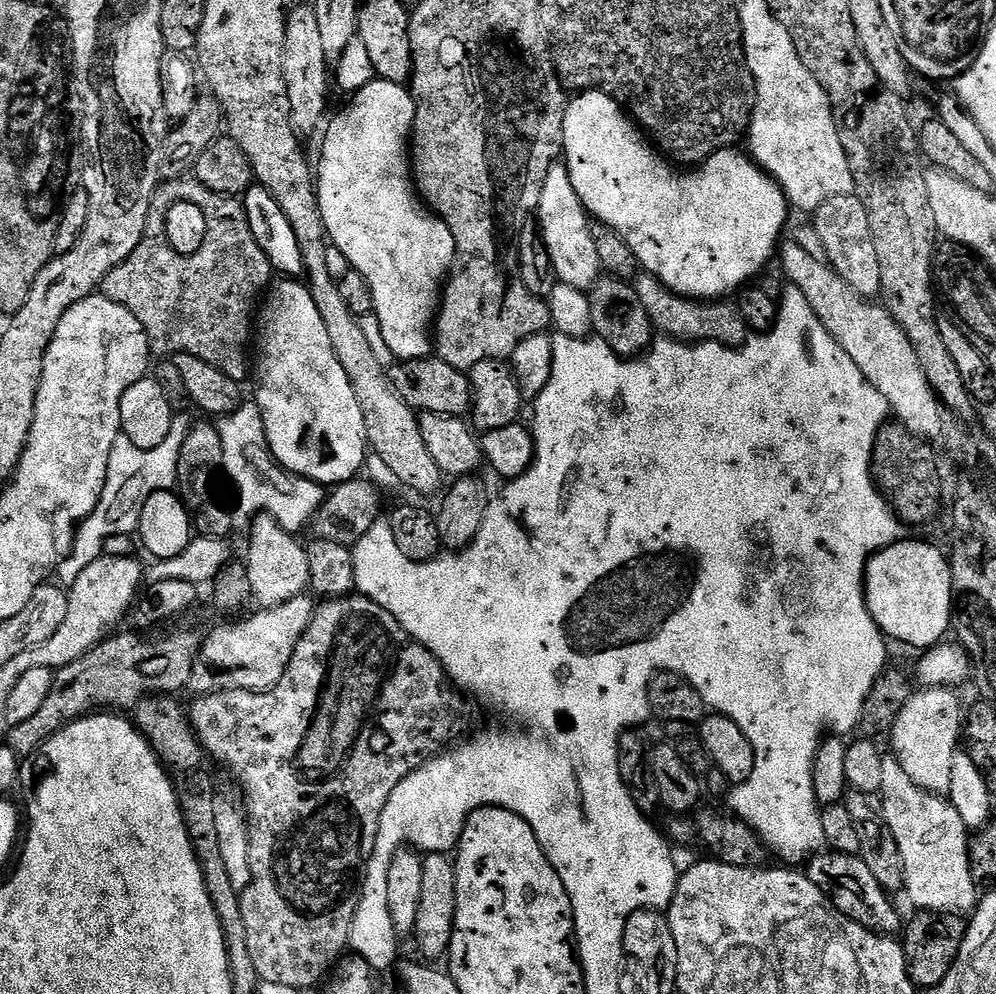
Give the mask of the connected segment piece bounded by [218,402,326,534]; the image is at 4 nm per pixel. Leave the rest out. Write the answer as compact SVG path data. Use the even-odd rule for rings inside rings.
M255 402L241 403L238 410L234 410L228 416L221 416L218 420L218 427L221 434L221 440L224 443L224 465L223 471L229 472L231 483L235 484L237 489L242 490L242 496L252 503L253 513L260 514L267 509L276 517L276 521L281 524L287 532L299 533L299 528L304 528L313 523L317 510L324 505L326 495L325 485L316 484L313 480L308 480L304 476L295 476L293 472L288 472L272 456L272 451L266 438L266 430L262 422L260 407Z

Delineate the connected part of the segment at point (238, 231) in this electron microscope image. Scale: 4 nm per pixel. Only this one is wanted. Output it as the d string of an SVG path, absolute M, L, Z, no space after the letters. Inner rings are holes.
M195 178L167 180L157 187L156 194L152 197L152 205L148 211L148 228L144 232L142 242L138 242L134 254L130 254L126 262L110 270L103 282L102 294L106 299L118 302L118 306L126 306L126 310L130 310L130 314L134 314L134 318L142 322L148 335L149 349L155 355L157 352L160 358L175 358L179 352L190 354L194 358L202 358L202 362L222 370L222 374L230 378L247 381L247 376L248 379L250 376L248 339L251 336L253 339L254 336L254 313L266 289L273 283L272 263L266 258L262 246L254 242L246 210L237 197L214 194L206 190L206 186L202 186ZM176 203L196 203L206 216L206 238L202 248L193 256L176 253L167 241L167 210L169 205Z

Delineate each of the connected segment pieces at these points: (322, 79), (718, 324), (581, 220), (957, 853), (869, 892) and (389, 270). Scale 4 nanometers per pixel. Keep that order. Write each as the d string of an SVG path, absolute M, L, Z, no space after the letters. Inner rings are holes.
M311 3L300 4L287 15L286 38L282 50L282 74L286 82L286 94L290 100L290 118L294 130L303 136L314 128L319 120L320 110L329 111L330 102L324 95L330 88L330 63L322 47L318 19Z
M647 274L637 275L634 287L638 298L642 298L646 314L652 319L653 329L665 337L680 341L681 344L739 346L750 335L746 318L742 318L739 303L690 300L686 296L674 294L661 280Z
M558 162L550 166L550 174L546 174L546 186L542 186L538 215L538 228L544 234L544 245L550 254L552 271L555 272L557 281L566 286L591 289L600 279L602 269L594 238L590 234L590 217L578 194L574 194L574 182L570 182L567 164Z
M885 755L882 762L882 786L879 795L884 796L882 815L886 826L894 834L894 842L898 842L898 851L902 853L902 870L904 871L904 892L917 905L917 909L926 912L950 912L968 914L978 903L978 886L972 877L972 867L968 857L970 830L958 818L958 810L954 810L952 801L943 795L928 792L902 770L895 756Z
M825 850L816 853L807 861L806 874L822 894L826 894L828 902L835 906L846 918L858 922L871 932L877 932L880 936L895 937L901 931L902 919L896 909L895 899L890 898L882 885L874 879L874 873L862 862L859 854L851 852L834 852Z
M382 79L372 80L365 88L351 97L352 105L341 110L337 116L330 119L330 130L326 137L326 144L322 147L322 162L316 181L316 197L320 203L320 213L327 239L331 247L336 248L349 260L351 267L360 272L370 282L370 290L374 294L374 315L382 326L382 338L386 338L386 346L396 355L397 361L401 360L423 360L433 351L434 321L438 315L440 301L442 299L442 289L448 279L448 274L452 270L452 264L456 261L456 247L454 246L454 234L450 234L450 226L440 219L435 212L429 210L424 201L420 199L414 177L412 165L410 163L410 141L412 139L412 123L416 107L412 101L411 91L405 85L386 82Z

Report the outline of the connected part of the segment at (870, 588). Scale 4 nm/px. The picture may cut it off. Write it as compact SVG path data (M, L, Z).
M895 540L881 552L876 552L868 560L868 568L864 572L864 595L868 598L868 609L885 637L901 640L912 648L927 650L935 648L937 644L949 635L954 624L954 600L952 604L954 583L952 580L952 566L949 557L940 548L927 544L924 540Z

